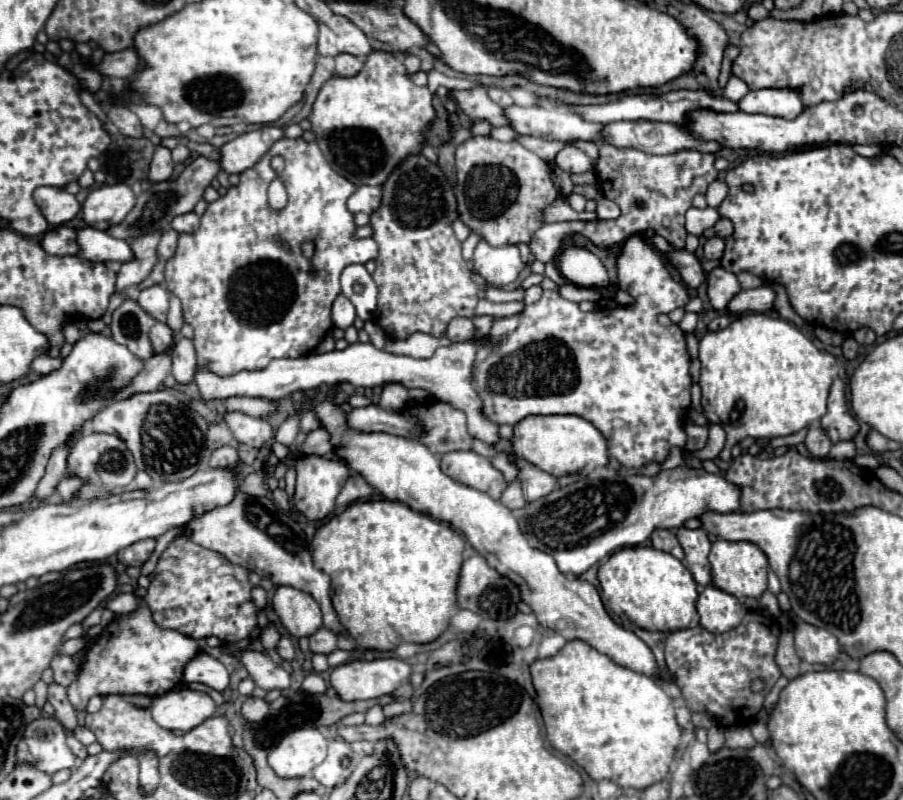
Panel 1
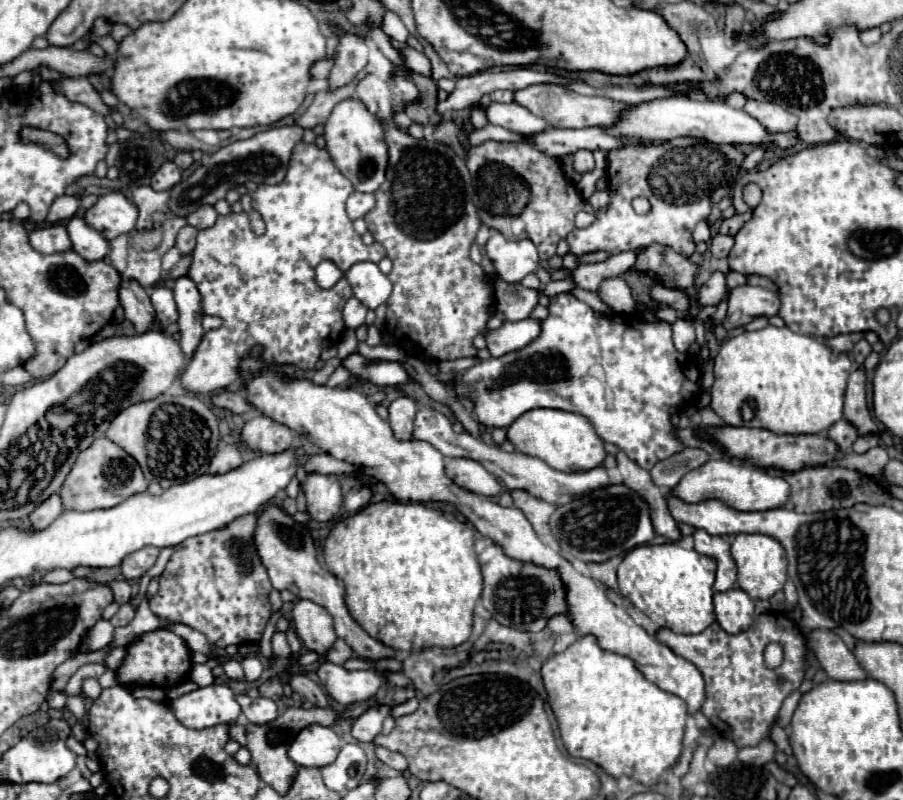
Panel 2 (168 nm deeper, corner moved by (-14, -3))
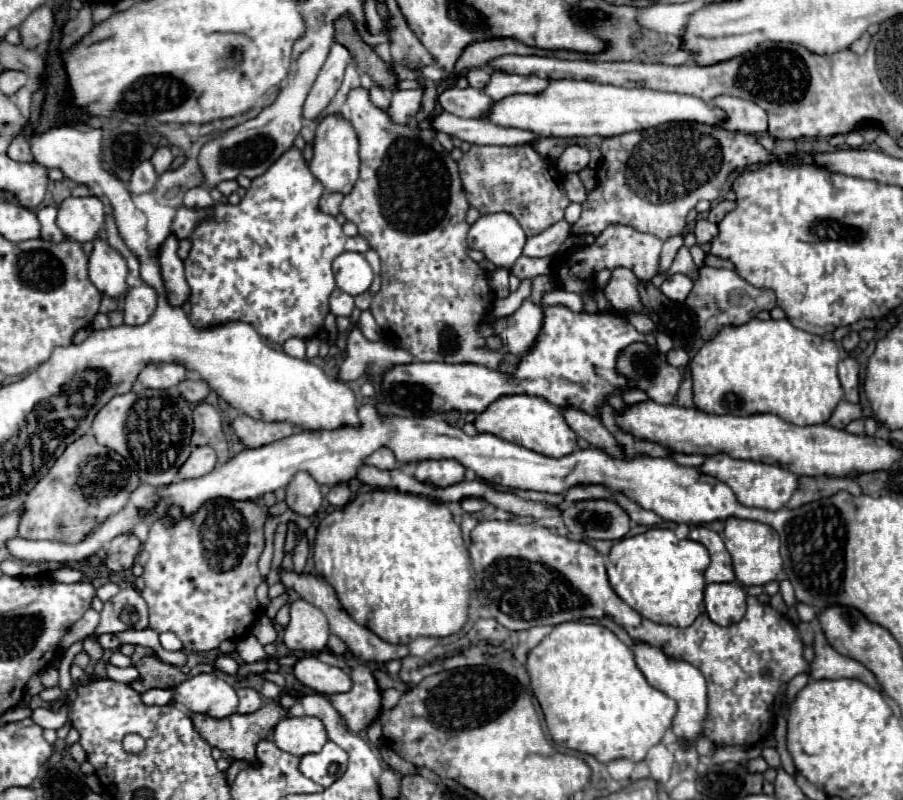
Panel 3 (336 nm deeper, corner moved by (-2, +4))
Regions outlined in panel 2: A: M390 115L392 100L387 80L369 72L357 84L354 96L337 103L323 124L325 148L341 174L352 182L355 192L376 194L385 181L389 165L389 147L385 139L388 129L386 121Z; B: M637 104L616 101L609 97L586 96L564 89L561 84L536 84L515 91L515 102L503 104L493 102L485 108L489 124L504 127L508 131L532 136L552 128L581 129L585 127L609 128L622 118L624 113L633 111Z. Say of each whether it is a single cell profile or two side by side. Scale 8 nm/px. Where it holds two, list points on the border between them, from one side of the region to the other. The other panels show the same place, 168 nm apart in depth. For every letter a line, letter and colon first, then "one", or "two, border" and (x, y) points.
A: two, border (354, 96), (373, 114), (386, 120)
B: two, border (514, 102), (525, 106), (534, 114), (544, 118), (553, 127)

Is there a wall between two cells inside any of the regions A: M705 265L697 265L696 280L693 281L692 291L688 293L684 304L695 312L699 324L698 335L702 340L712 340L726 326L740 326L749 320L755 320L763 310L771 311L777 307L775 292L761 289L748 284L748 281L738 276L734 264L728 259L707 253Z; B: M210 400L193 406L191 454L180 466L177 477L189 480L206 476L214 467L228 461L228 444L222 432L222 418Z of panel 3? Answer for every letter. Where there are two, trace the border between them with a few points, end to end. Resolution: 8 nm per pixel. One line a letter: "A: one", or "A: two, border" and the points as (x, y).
A: two, border (705, 265), (708, 264), (713, 267), (724, 267), (727, 269), (732, 268), (734, 270)
B: two, border (192, 448), (194, 446), (209, 445), (216, 454), (217, 464)

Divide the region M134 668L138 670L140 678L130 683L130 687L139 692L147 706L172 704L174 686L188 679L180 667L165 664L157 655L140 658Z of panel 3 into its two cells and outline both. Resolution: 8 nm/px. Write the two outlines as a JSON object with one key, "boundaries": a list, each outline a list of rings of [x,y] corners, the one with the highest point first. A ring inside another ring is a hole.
{"boundaries":[[[[148,655],[140,658],[134,668],[138,670],[140,678],[130,683],[130,687],[139,694],[145,694],[151,689],[168,689],[177,686],[188,679],[180,667],[165,664],[157,655]]],[[[170,686],[168,689],[148,690],[145,694],[141,694],[141,698],[147,706],[162,706],[172,704],[173,695],[174,686]]]]}

